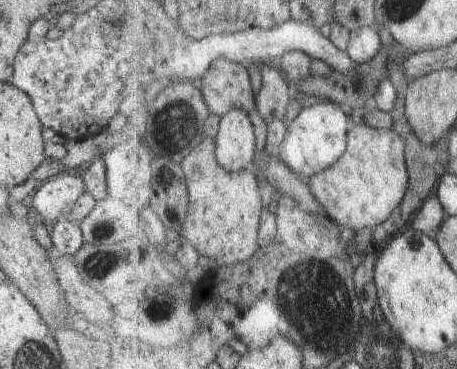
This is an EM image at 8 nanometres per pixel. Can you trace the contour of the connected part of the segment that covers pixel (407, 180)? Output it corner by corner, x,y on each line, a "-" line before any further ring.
354,125
348,153
335,166
308,181
326,213
350,232
373,229
392,217
410,192
413,176
406,160
408,144
396,130

